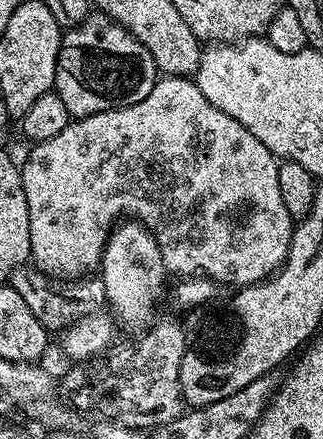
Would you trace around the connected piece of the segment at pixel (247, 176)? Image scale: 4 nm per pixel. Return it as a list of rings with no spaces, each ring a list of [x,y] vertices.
[[[158,77],[155,88],[151,88],[151,92],[143,96],[143,100],[130,106],[120,106],[114,110],[99,112],[95,116],[70,121],[69,126],[63,128],[63,132],[59,132],[59,136],[51,136],[51,140],[36,143],[32,149],[33,151],[26,156],[25,162],[20,163],[23,192],[27,196],[27,212],[31,220],[29,252],[32,265],[54,279],[77,280],[82,276],[92,275],[100,267],[101,257],[109,239],[109,231],[126,215],[132,216],[153,233],[165,269],[170,275],[193,276],[200,272],[204,277],[212,278],[218,284],[230,282],[233,288],[240,288],[265,281],[269,275],[275,274],[285,261],[295,220],[287,212],[287,207],[283,204],[283,195],[279,193],[278,159],[262,142],[255,140],[255,136],[251,136],[251,132],[247,132],[247,128],[243,128],[239,120],[231,120],[227,112],[215,108],[215,104],[211,104],[211,100],[207,100],[207,96],[199,92],[197,83],[192,77]]]

